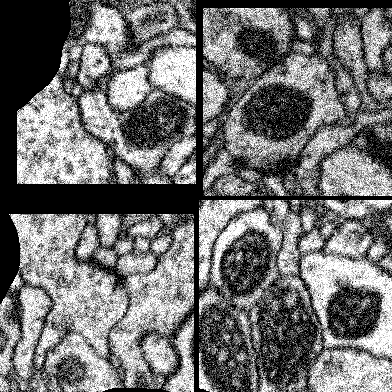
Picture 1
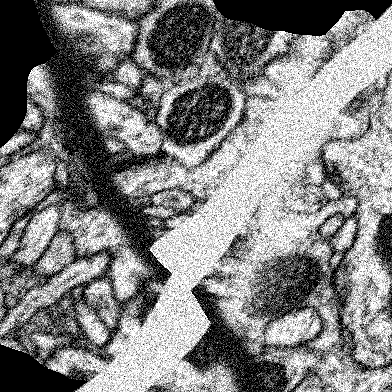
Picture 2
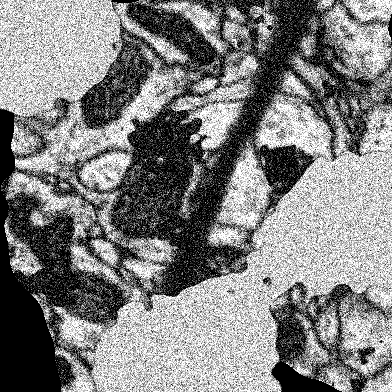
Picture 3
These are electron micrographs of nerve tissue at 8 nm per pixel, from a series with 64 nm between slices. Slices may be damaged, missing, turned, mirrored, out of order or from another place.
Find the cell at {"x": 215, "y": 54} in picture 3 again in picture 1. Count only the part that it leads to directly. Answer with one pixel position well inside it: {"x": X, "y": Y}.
{"x": 241, "y": 39}

